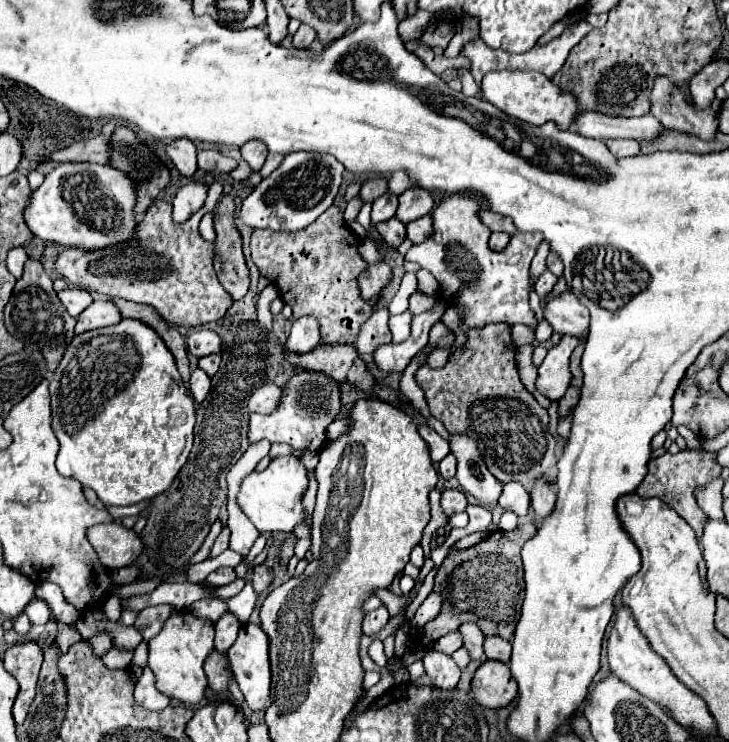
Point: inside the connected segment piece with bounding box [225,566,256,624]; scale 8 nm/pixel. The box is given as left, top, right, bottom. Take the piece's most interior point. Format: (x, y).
(242, 605)

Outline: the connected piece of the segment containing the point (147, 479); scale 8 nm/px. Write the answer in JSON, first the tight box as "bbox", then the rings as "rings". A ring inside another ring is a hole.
{"bbox":[50,319,194,505],"rings":[[[122,319],[118,325],[102,327],[102,329],[94,329],[94,331],[76,335],[74,341],[68,345],[58,369],[50,377],[50,397],[52,397],[52,429],[56,433],[56,439],[60,441],[60,451],[58,451],[58,457],[56,457],[58,471],[64,477],[72,477],[72,479],[80,481],[82,485],[94,489],[98,499],[104,505],[136,505],[140,501],[148,501],[148,499],[158,497],[158,493],[164,493],[172,485],[174,477],[184,467],[184,463],[186,463],[186,459],[192,451],[192,443],[194,443],[194,433],[192,433],[194,431],[194,401],[186,395],[186,387],[180,379],[174,357],[172,357],[170,349],[166,347],[166,343],[162,341],[162,337],[152,327],[148,327],[146,323],[142,323],[138,319]]]}

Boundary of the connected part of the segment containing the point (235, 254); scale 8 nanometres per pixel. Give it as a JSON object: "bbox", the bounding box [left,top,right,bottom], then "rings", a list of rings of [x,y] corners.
{"bbox":[214,195,250,299],"rings":[[[224,195],[218,201],[214,213],[214,229],[216,229],[216,275],[224,289],[232,295],[232,299],[242,299],[250,287],[248,267],[242,255],[242,239],[238,229],[234,227],[234,199],[232,195]]]}

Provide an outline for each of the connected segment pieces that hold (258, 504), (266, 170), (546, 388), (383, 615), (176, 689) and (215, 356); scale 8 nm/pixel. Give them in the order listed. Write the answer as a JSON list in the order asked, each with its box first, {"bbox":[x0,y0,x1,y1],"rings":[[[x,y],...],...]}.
[{"bbox":[238,457,308,533],"rings":[[[274,457],[268,469],[262,473],[254,471],[242,481],[238,505],[260,533],[292,533],[300,521],[306,521],[306,509],[302,503],[306,489],[308,477],[302,461],[298,457]]]},{"bbox":[259,152,284,178],"rings":[[[269,152],[268,157],[266,158],[266,161],[265,161],[262,169],[259,171],[260,175],[263,178],[270,175],[270,173],[272,173],[272,171],[274,171],[278,168],[278,166],[282,162],[283,158],[284,158],[283,155],[280,155],[278,153]]]},{"bbox":[536,335,578,397],"rings":[[[562,335],[560,343],[548,351],[542,365],[538,367],[538,379],[536,379],[538,393],[542,393],[544,397],[562,397],[566,393],[572,379],[568,361],[576,345],[578,337]]]},{"bbox":[362,607,390,637],"rings":[[[380,607],[380,609],[376,609],[376,611],[366,613],[364,625],[362,625],[364,635],[374,637],[376,633],[380,633],[380,631],[388,625],[388,621],[390,621],[390,615],[388,615],[388,609],[386,609],[386,607]]]},{"bbox":[148,611,214,707],"rings":[[[181,611],[168,617],[164,629],[148,641],[148,667],[156,677],[156,687],[170,699],[186,707],[198,705],[204,697],[206,675],[203,670],[206,655],[214,649],[214,623],[208,619]]]},{"bbox":[198,353,220,377],"rings":[[[212,353],[212,355],[206,355],[198,361],[198,367],[200,369],[206,369],[206,373],[212,377],[218,373],[218,367],[220,367],[220,353]]]}]

